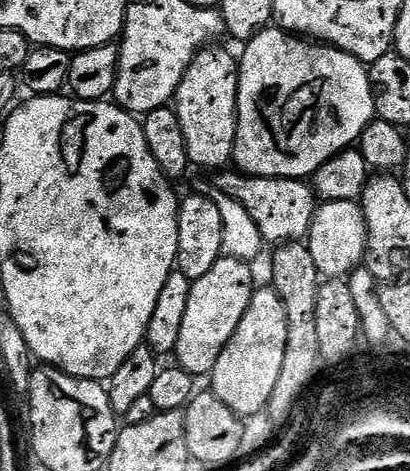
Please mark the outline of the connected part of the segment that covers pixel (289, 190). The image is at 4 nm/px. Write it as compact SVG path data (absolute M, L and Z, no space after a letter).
M223 169L213 179L213 185L225 197L233 197L237 205L245 205L249 217L253 217L257 229L261 229L264 244L278 245L306 240L315 216L317 196L314 186L302 179L278 179L244 175L238 169Z

